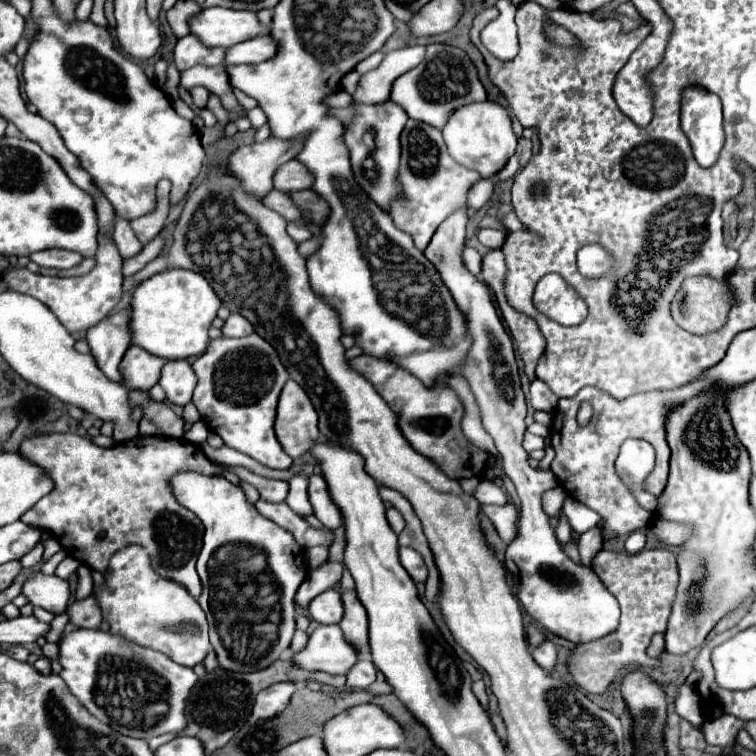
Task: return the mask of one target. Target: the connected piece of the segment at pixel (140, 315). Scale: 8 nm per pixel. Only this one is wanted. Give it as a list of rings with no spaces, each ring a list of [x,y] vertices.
[[[165,269],[139,283],[131,295],[131,345],[167,361],[197,357],[207,349],[207,329],[219,307],[221,301],[213,289],[209,289],[205,277],[187,269]]]

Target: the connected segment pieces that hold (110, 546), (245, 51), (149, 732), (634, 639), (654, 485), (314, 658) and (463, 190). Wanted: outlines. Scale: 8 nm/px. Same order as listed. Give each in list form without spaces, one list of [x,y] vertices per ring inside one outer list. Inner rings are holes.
[[[51,433],[25,439],[19,453],[33,465],[41,465],[45,475],[53,481],[53,491],[21,517],[23,523],[53,533],[69,555],[101,573],[107,573],[109,561],[119,549],[141,545],[151,557],[153,571],[183,585],[195,599],[201,595],[201,579],[195,571],[195,563],[203,543],[203,525],[195,513],[175,499],[171,477],[181,471],[223,475],[223,471],[229,469],[241,481],[251,483],[263,501],[281,503],[289,491],[287,481],[267,479],[245,467],[215,465],[205,457],[199,445],[163,435],[139,435],[105,449],[81,435]],[[171,539],[175,543],[173,549],[169,547]]]
[[[257,35],[249,41],[237,43],[227,49],[225,65],[243,65],[243,63],[261,63],[273,57],[277,51],[275,41],[269,35]]]
[[[75,629],[75,631],[63,633],[63,635],[61,635],[61,641],[59,641],[59,655],[61,655],[61,667],[63,667],[63,671],[61,671],[59,675],[63,677],[63,681],[67,683],[67,687],[71,689],[71,693],[79,699],[79,703],[81,703],[89,713],[93,713],[99,721],[111,725],[111,727],[117,729],[119,733],[129,735],[129,737],[139,737],[139,739],[151,739],[151,737],[163,735],[163,733],[177,733],[177,731],[181,731],[181,729],[185,727],[185,715],[183,715],[183,711],[185,711],[185,697],[189,695],[189,689],[197,683],[197,675],[195,675],[195,671],[193,671],[191,667],[179,665],[179,663],[171,661],[169,657],[165,657],[165,655],[159,653],[159,651],[145,649],[145,647],[141,647],[141,645],[135,645],[135,643],[123,639],[123,637],[117,637],[117,635],[113,635],[113,633],[105,633],[105,631],[99,631],[99,629],[95,629],[95,631],[93,631],[93,629]]]
[[[651,549],[639,551],[637,555],[615,553],[615,551],[599,551],[591,561],[593,571],[605,583],[609,593],[621,605],[621,623],[615,633],[585,645],[577,645],[569,659],[569,669],[575,683],[589,691],[600,694],[615,679],[615,675],[627,667],[657,667],[659,660],[647,656],[646,649],[655,633],[663,633],[667,629],[667,619],[671,613],[671,605],[675,599],[675,589],[679,583],[677,559],[667,549]]]
[[[689,383],[673,391],[651,391],[651,393],[641,393],[627,397],[623,401],[617,401],[609,397],[607,393],[601,393],[599,389],[585,387],[581,389],[575,397],[561,399],[557,405],[557,411],[553,415],[553,421],[559,421],[553,427],[551,421],[551,437],[549,443],[555,449],[555,459],[551,463],[551,471],[555,473],[559,485],[579,503],[587,505],[589,509],[597,511],[603,517],[603,537],[620,537],[648,526],[653,513],[641,508],[633,495],[625,495],[625,485],[619,483],[615,475],[615,457],[619,453],[619,447],[625,439],[629,437],[639,437],[645,439],[653,449],[655,449],[655,469],[649,475],[647,489],[655,495],[661,495],[669,475],[669,460],[671,450],[665,441],[665,413],[673,407],[679,405],[681,401],[687,401],[689,397],[697,395],[701,389],[709,387],[711,383]],[[587,401],[593,407],[593,417],[587,425],[581,425],[577,421],[577,411],[581,403]],[[645,417],[645,421],[641,421]],[[625,533],[625,534],[619,534]]]
[[[319,625],[307,645],[291,653],[289,661],[305,671],[323,671],[329,675],[347,675],[357,663],[357,651],[343,639],[339,625]]]
[[[409,119],[401,133],[401,163],[399,163],[399,183],[401,195],[391,201],[389,213],[399,229],[409,233],[417,249],[425,249],[437,229],[437,225],[453,213],[453,209],[465,205],[465,195],[473,183],[481,179],[477,171],[461,167],[447,153],[447,145],[439,129],[433,129],[427,123]]]

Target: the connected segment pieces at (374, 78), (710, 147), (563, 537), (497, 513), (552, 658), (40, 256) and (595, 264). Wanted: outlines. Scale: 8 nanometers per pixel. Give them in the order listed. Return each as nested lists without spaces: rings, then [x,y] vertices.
[[[421,45],[403,47],[403,49],[395,49],[395,51],[387,53],[377,69],[373,69],[361,77],[359,87],[353,93],[353,99],[361,101],[361,103],[387,101],[391,95],[393,81],[399,75],[403,75],[405,71],[419,65],[423,55],[425,55],[425,47],[421,47]]]
[[[685,87],[683,89],[683,99],[681,99],[681,129],[685,131],[693,155],[701,167],[709,167],[717,161],[717,155],[723,147],[723,125],[721,125],[721,101],[715,93],[703,89],[703,87]]]
[[[566,519],[560,520],[555,533],[557,533],[557,539],[559,539],[561,545],[567,545],[567,543],[573,541],[573,529]]]
[[[507,503],[503,507],[497,507],[497,505],[485,505],[483,507],[485,515],[491,519],[491,523],[495,525],[499,537],[505,541],[505,543],[511,543],[515,539],[515,533],[517,533],[517,519],[519,519],[519,513],[517,513],[517,507],[513,503]]]
[[[543,641],[543,645],[539,645],[535,651],[533,651],[533,659],[547,671],[551,673],[557,665],[557,649],[551,641]]]
[[[45,249],[29,255],[31,261],[35,261],[39,267],[51,267],[51,269],[71,269],[75,267],[83,255],[75,251],[65,251],[65,249]]]
[[[587,245],[577,253],[577,267],[585,277],[601,277],[611,269],[611,257],[603,247]]]

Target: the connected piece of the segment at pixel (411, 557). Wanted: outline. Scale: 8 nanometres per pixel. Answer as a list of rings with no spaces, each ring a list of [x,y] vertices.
[[[401,547],[399,549],[399,559],[401,559],[401,565],[407,569],[407,573],[411,575],[411,579],[415,583],[425,583],[427,581],[427,567],[423,563],[423,557],[415,549]]]

